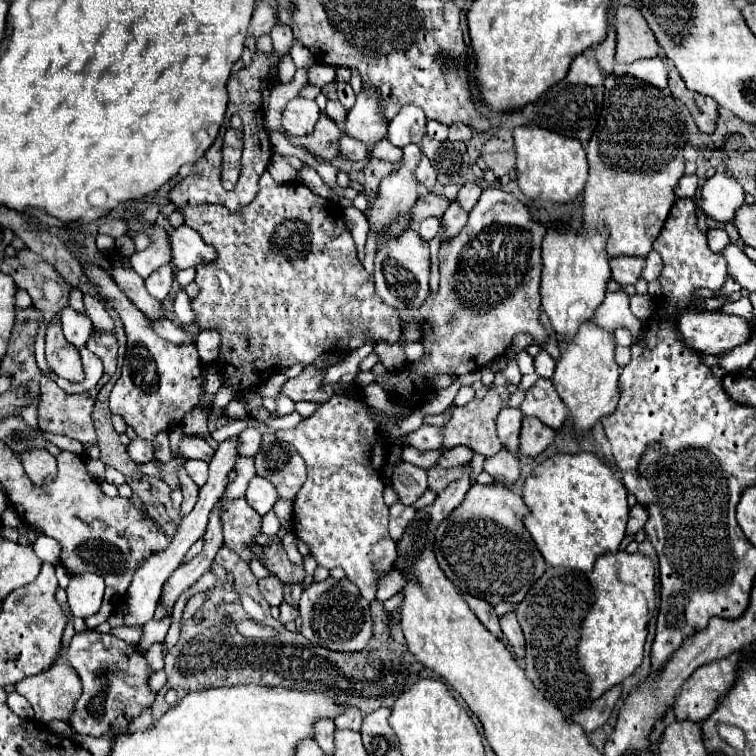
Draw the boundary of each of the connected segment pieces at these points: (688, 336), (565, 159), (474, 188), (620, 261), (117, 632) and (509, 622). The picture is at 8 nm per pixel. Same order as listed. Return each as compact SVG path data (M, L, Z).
M699 308L683 310L675 320L675 328L687 348L715 356L745 344L751 336L751 326L745 318Z
M519 126L513 136L517 150L517 182L527 198L543 198L555 204L565 204L583 194L587 182L587 160L579 140L565 138L539 126Z
M465 184L459 194L457 194L457 202L459 206L465 210L465 212L471 212L471 208L475 206L475 202L479 200L479 194L481 194L481 188L477 184Z
M619 256L619 258L611 258L609 264L611 264L613 280L619 286L627 286L627 284L637 284L637 280L641 278L641 272L645 268L645 258Z
M116 627L110 630L110 633L117 638L124 640L128 644L137 645L142 636L142 627Z
M509 612L505 616L501 616L501 628L503 628L503 634L505 634L505 640L509 642L509 646L513 648L515 656L519 660L523 660L525 656L525 640L523 640L523 632L521 632L521 626L515 618L515 612Z

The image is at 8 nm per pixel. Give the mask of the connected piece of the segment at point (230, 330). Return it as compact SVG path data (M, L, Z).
M263 172L263 176L259 178L259 192L255 196L255 200L247 206L243 206L239 212L231 212L229 208L223 208L221 204L203 204L203 206L195 206L195 208L183 208L181 214L185 216L185 224L195 228L203 242L213 246L217 252L217 258L213 262L205 262L201 266L197 266L197 278L195 284L199 286L199 294L191 300L191 308L195 312L195 324L203 330L217 330L221 334L221 350L219 356L215 360L215 364L221 368L223 372L223 382L229 382L235 398L239 398L243 392L247 390L257 390L261 386L261 380L267 380L273 372L293 366L293 364L311 364L317 356L327 354L327 352L353 352L357 348L361 348L367 342L377 342L377 340L385 340L385 342L399 342L401 332L399 332L399 312L387 304L381 302L381 298L375 294L373 290L373 274L369 274L361 260L357 258L357 248L353 242L353 236L343 220L343 208L337 202L331 200L323 200L321 196L315 196L307 186L303 186L301 182L293 184L277 184L269 172Z

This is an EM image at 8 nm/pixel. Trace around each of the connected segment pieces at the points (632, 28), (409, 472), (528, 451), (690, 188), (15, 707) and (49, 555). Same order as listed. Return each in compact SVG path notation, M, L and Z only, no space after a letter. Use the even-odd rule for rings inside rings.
M623 6L615 12L615 20L617 20L617 54L615 54L615 60L619 64L631 64L631 62L641 60L641 58L661 56L659 42L655 40L651 28L647 28L647 22L639 10L635 10L631 6Z
M399 462L397 470L393 474L393 484L395 492L399 494L399 500L407 506L415 504L423 492L427 490L427 470L417 468L413 464Z
M523 416L521 424L521 444L519 444L519 454L521 456L537 456L541 454L555 438L555 430L543 424L539 418L529 418Z
M691 174L691 176L683 176L675 188L675 196L677 198L683 198L683 196L695 196L695 190L697 190L697 176Z
M11 692L11 694L9 694L9 708L11 708L15 714L19 714L19 716L23 716L23 718L27 718L27 720L33 718L33 708L31 708L29 702L27 702L23 696L19 696L17 692Z
M39 536L33 544L31 544L33 552L43 560L43 562L49 562L49 564L59 564L59 554L61 554L61 548L59 544L49 538L49 536Z

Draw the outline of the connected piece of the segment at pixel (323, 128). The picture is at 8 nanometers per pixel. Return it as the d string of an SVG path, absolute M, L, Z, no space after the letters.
M321 114L319 122L315 124L315 132L311 136L293 138L284 128L283 133L293 146L301 146L307 152L311 152L315 158L321 158L321 160L333 160L339 154L337 140L343 134L339 126L327 118L327 114Z

